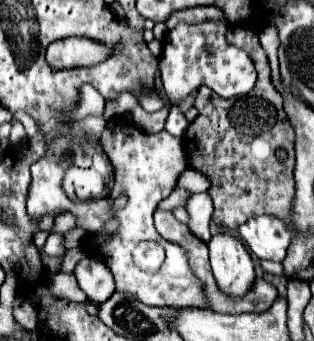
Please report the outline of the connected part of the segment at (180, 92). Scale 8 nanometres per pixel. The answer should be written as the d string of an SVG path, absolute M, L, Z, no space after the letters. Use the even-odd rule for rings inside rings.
M205 20L201 24L177 24L163 38L163 54L159 56L159 72L169 94L170 107L189 96L199 86L209 86L223 98L249 94L257 82L257 70L251 56L227 42L227 20Z

